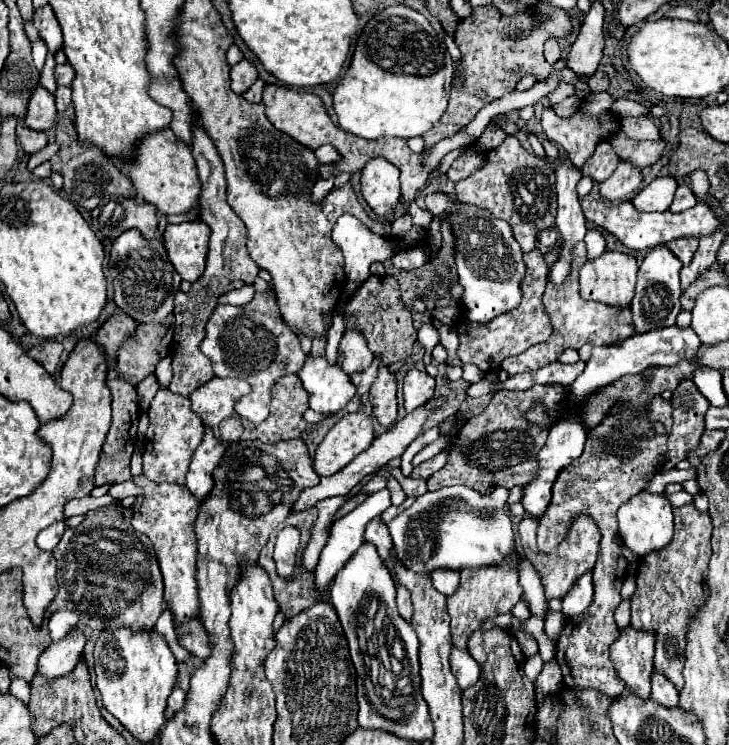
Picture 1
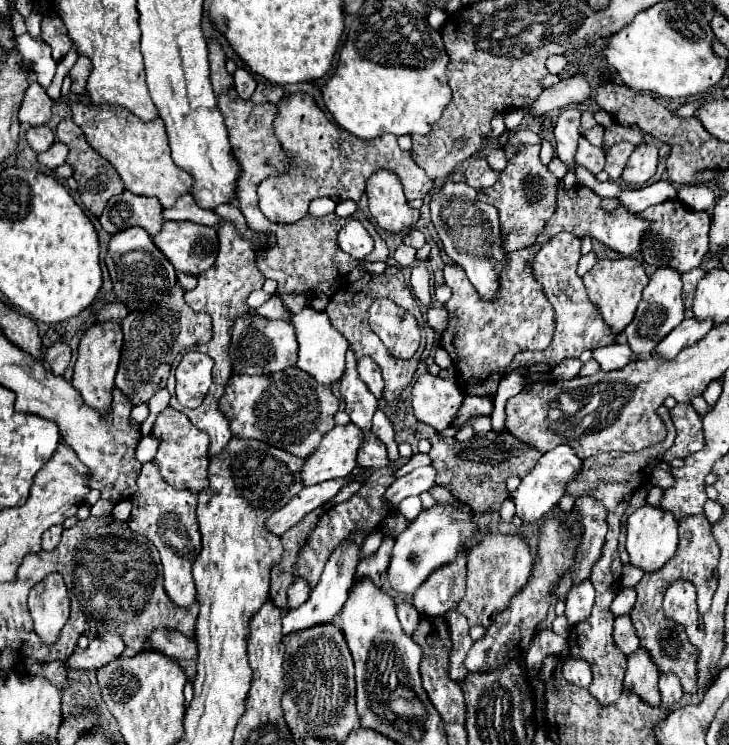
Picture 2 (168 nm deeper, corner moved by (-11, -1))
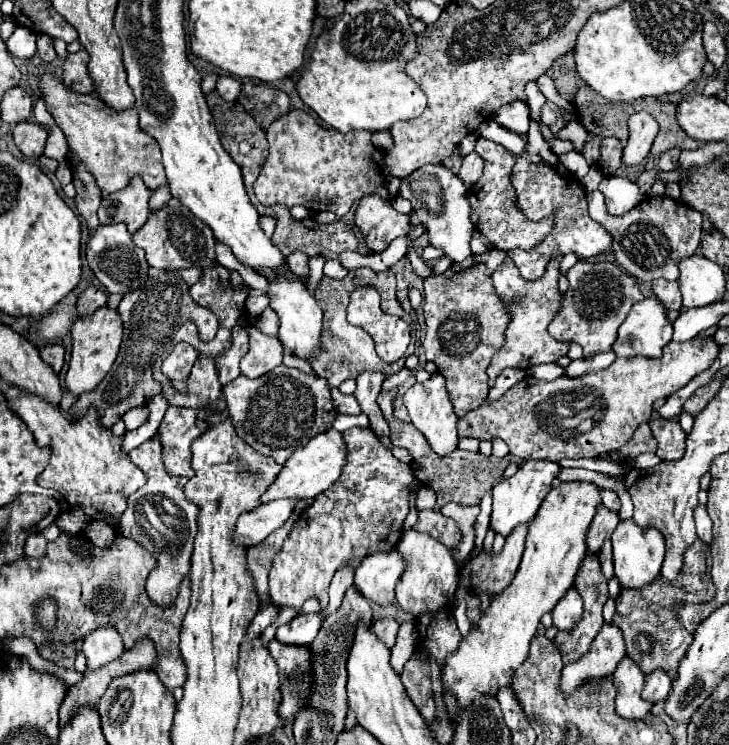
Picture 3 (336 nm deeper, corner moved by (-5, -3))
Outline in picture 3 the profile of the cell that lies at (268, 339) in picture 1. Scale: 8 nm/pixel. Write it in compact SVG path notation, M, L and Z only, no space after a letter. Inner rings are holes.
M251 325L247 331L251 347L247 355L241 359L241 375L253 379L265 375L267 371L283 363L283 345L279 337L265 335L255 325Z

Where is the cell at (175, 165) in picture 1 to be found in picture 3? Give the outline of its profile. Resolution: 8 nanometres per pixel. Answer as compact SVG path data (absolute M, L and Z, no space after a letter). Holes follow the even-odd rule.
M43 75L41 89L49 113L69 141L69 149L77 155L77 159L87 163L89 173L93 173L103 193L125 189L133 177L141 177L149 191L157 191L167 185L157 141L139 127L139 113L135 107L127 111L109 109L95 93L73 93L63 87L55 75Z

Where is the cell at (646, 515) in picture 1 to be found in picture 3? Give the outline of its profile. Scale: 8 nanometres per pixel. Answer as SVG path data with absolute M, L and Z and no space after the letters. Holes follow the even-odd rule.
M633 519L621 521L617 529L611 535L613 541L613 563L615 563L615 575L621 583L621 587L629 589L641 589L649 585L661 571L663 557L665 557L665 539L661 531L657 529L643 529Z

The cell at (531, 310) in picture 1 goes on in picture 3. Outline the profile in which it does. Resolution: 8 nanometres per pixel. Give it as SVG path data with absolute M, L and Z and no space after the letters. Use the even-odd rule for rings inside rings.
M489 249L481 255L473 255L461 263L453 263L443 275L427 277L425 279L425 301L423 301L423 313L425 313L425 355L429 361L433 361L439 369L439 373L447 379L447 391L453 403L453 409L459 417L467 415L469 411L481 407L481 403L487 399L489 393L489 377L487 367L491 363L491 357L503 347L505 343L505 331L511 323L511 313L505 309L505 301L497 295L493 287L493 271L501 265L501 261L507 259L507 253L501 249Z

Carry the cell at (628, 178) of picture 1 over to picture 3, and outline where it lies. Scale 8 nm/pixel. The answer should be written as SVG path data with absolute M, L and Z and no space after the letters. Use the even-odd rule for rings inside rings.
M635 113L629 117L629 141L623 149L623 163L627 167L637 167L649 157L657 131L659 125L649 113Z

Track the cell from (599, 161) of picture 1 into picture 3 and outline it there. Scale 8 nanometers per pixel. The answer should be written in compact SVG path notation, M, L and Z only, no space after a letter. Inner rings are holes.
M607 137L601 143L601 159L599 159L599 167L605 175L613 175L619 167L621 167L621 151L623 145L617 137Z

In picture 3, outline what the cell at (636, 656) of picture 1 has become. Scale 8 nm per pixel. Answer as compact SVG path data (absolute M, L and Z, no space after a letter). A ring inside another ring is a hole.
M623 657L621 663L617 665L615 673L611 675L615 687L617 687L617 715L625 717L625 719L643 719L645 715L651 713L653 703L645 701L641 697L643 685L645 685L645 675L643 671L637 667L637 663L633 663L633 659Z

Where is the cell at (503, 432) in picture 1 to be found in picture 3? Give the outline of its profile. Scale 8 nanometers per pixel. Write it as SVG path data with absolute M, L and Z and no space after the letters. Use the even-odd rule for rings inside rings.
M395 389L393 391L381 391L379 393L379 407L391 427L391 443L395 447L405 447L411 451L411 457L413 457L413 473L415 477L425 485L425 487L431 487L435 493L437 493L437 505L443 507L445 503L459 503L459 505L479 505L481 497L485 493L489 493L495 485L495 481L501 477L501 473L507 469L509 463L515 463L517 467L521 467L525 463L525 459L521 457L515 457L515 455L507 455L503 459L495 459L495 455L491 457L485 457L483 453L471 453L471 451L463 451L463 449L455 449L453 453L441 457L437 455L435 451L431 451L431 445L429 441L421 435L421 431L417 431L413 427L413 423L405 423L405 421L399 421L393 417L393 399L395 399Z

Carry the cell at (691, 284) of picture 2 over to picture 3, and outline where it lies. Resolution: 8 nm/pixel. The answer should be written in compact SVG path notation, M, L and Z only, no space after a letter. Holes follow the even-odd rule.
M655 279L653 281L653 293L665 303L667 309L681 309L681 291L677 281L667 279Z

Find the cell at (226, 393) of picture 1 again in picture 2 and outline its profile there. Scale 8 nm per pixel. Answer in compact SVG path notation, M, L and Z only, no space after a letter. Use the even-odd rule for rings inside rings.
M289 367L271 375L233 375L219 405L235 437L257 439L295 457L307 457L321 443L323 435L335 427L333 415L337 413L339 399L309 373Z

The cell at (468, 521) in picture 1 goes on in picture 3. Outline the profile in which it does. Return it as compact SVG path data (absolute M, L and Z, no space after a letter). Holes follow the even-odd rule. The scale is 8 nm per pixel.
M393 547L391 551L379 551L367 555L361 561L361 565L355 569L355 585L361 591L361 595L365 595L369 601L375 601L379 605L389 605L395 601L395 587L401 575L405 573L405 567L407 567L407 559L397 551L397 547Z

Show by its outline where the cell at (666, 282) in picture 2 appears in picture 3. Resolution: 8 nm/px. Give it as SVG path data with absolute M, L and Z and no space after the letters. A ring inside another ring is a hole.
M649 295L631 307L631 313L619 327L619 337L613 343L613 351L617 357L661 357L661 351L671 341L671 335L673 323L667 317L667 307L655 295Z

